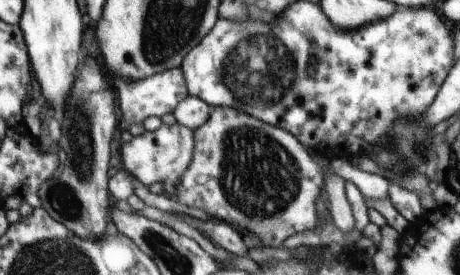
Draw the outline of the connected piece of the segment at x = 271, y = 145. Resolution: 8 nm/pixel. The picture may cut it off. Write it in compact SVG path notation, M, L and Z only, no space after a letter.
M213 107L208 120L193 131L193 137L195 140L193 160L190 162L191 165L189 169L181 176L177 184L177 194L172 195L173 200L177 200L180 204L186 204L186 206L192 208L205 210L208 214L212 214L212 216L223 220L224 223L228 223L230 226L245 230L245 234L240 233L244 239L246 239L246 231L252 232L262 240L263 246L270 246L270 248L278 248L278 246L282 245L283 242L291 236L301 233L302 231L312 230L317 226L318 217L315 204L317 196L325 186L325 176L323 175L321 166L312 158L307 148L291 132L271 124L266 124L247 112L239 111L236 108Z

